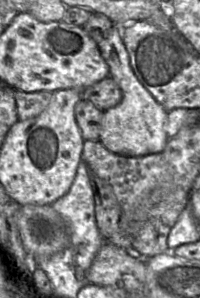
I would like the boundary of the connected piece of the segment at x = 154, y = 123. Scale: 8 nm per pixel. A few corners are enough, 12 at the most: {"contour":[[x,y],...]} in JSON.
{"contour":[[113,25],[98,46],[121,102],[100,143],[128,157],[162,153],[169,111],[132,70]]}

